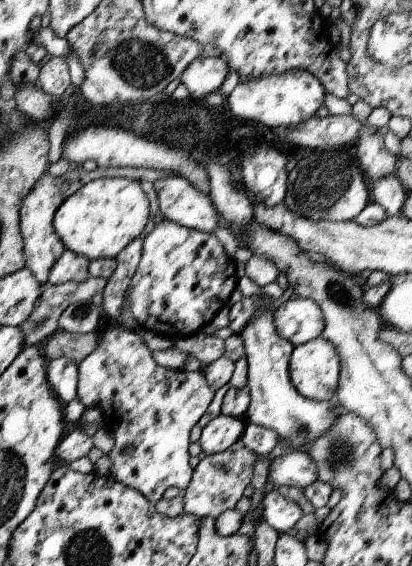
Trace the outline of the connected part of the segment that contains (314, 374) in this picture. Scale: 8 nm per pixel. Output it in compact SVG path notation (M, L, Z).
M324 337L295 345L290 359L290 381L303 397L329 401L338 388L340 360L334 343Z

